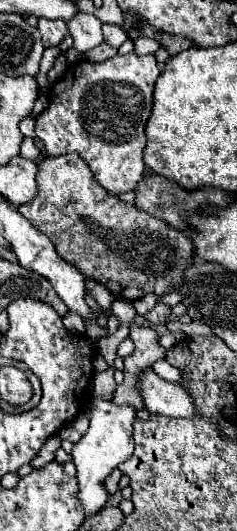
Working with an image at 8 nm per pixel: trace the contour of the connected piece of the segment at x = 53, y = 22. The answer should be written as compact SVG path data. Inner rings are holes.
M40 19L38 21L38 31L42 35L42 43L44 47L56 47L62 43L64 37L70 35L68 27L66 27L66 21L62 19Z

